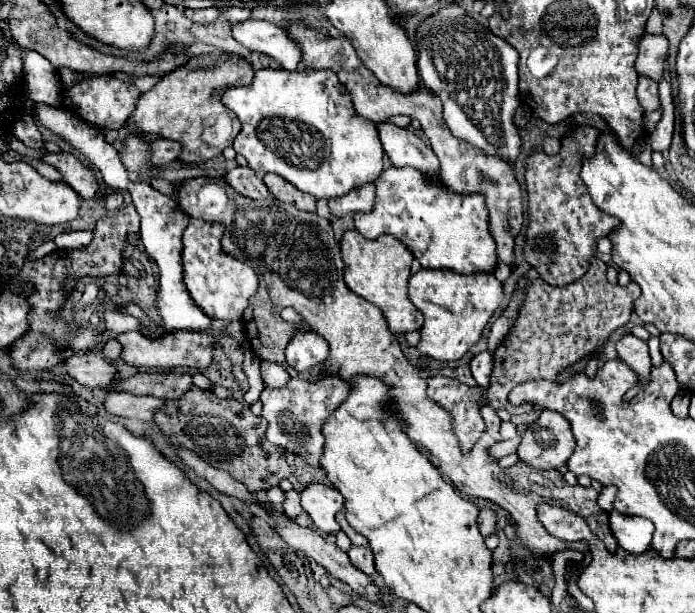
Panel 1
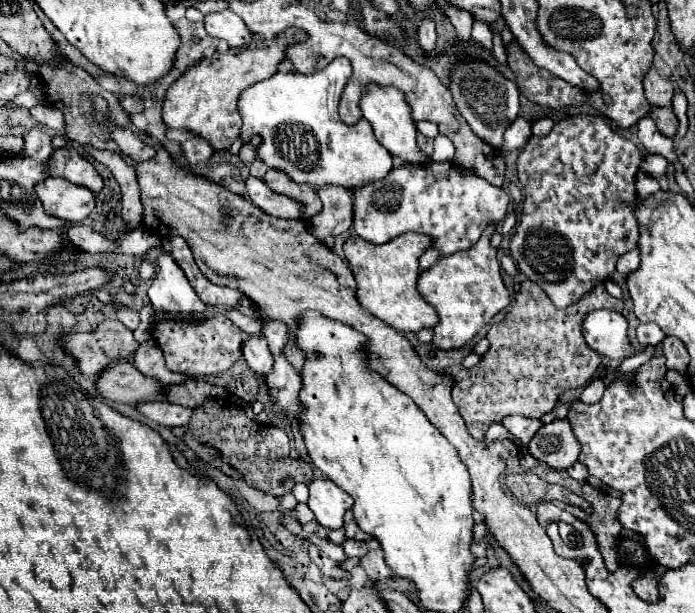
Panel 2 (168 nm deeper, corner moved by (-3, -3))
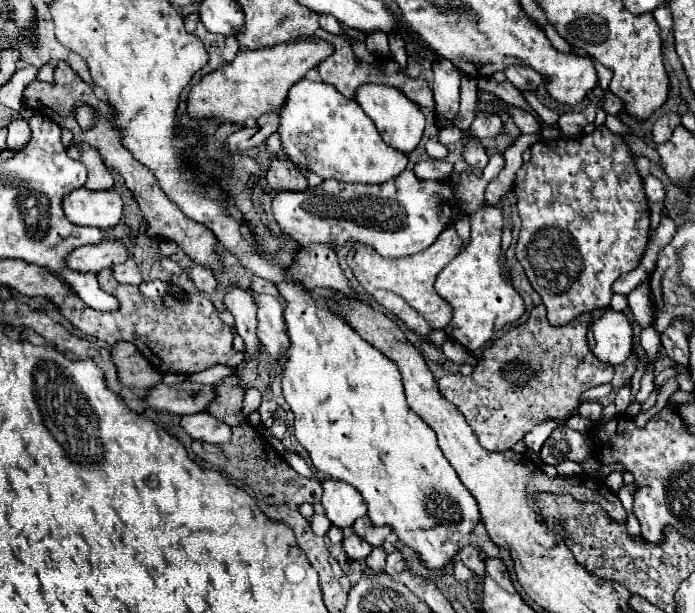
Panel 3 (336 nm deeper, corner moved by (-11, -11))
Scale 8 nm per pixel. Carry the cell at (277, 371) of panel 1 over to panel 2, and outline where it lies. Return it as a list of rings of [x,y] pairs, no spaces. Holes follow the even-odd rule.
[[[255,335],[243,343],[243,357],[257,375],[265,377],[273,371],[273,355],[271,355],[271,351],[267,347],[267,339],[263,335]]]

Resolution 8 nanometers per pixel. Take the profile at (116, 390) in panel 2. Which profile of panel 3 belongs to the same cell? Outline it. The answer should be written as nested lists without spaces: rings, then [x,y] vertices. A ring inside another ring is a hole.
[[[185,381],[179,385],[159,383],[147,393],[147,403],[153,409],[167,411],[179,417],[207,411],[213,399],[215,399],[215,385],[201,385],[193,381]]]

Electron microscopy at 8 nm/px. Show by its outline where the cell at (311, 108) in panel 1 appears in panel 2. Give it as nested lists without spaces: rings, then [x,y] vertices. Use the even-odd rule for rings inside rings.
[[[339,57],[333,59],[327,67],[323,67],[323,71],[315,71],[315,75],[275,73],[271,79],[251,85],[247,91],[243,91],[243,95],[239,95],[243,145],[251,143],[253,135],[259,135],[261,143],[255,147],[257,159],[267,167],[277,167],[279,171],[287,173],[299,185],[301,183],[307,183],[311,187],[341,185],[347,189],[355,189],[385,179],[385,175],[391,171],[391,153],[387,153],[385,147],[377,143],[371,123],[367,119],[361,119],[355,127],[347,127],[339,119],[337,107],[349,77],[351,77],[351,63],[345,57]]]

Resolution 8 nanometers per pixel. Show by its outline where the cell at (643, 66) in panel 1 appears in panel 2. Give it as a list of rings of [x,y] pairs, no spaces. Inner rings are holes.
[[[651,65],[651,69],[647,71],[647,75],[643,79],[643,87],[645,87],[645,97],[651,105],[659,105],[659,107],[671,105],[671,97],[675,93],[673,83],[669,79],[661,77],[655,65]]]

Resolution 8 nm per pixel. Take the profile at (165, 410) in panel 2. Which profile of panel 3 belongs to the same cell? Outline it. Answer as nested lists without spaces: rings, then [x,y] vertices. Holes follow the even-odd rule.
[[[207,411],[199,413],[199,415],[183,417],[181,427],[197,441],[223,445],[223,443],[229,443],[229,439],[231,439],[231,427],[227,423],[219,421],[217,417],[209,415]]]

